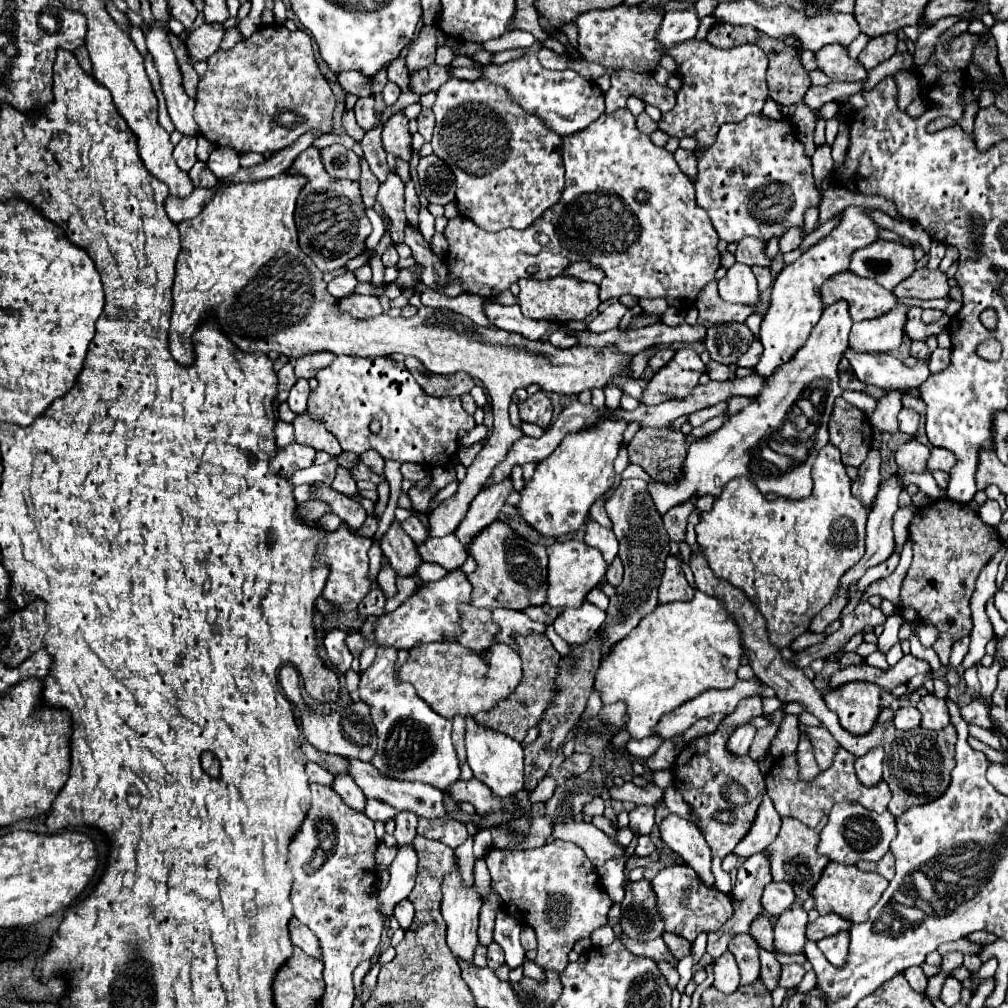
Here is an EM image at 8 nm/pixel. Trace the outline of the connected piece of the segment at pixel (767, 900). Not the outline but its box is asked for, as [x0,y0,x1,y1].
[760,881,796,917]

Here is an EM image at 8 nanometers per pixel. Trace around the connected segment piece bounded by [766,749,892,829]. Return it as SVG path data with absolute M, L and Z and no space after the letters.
M840 749L836 753L832 767L828 771L820 773L820 779L816 779L816 783L800 783L796 779L796 755L788 755L780 761L774 761L772 769L766 773L766 791L768 791L768 797L772 799L776 811L780 813L780 817L794 817L794 819L802 821L804 825L808 825L810 829L814 829L818 825L818 821L824 815L828 815L832 803L854 801L866 809L884 813L888 809L888 801L892 797L892 793L888 791L888 785L884 781L880 781L876 787L870 787L870 789L860 787L860 783L856 783L854 757L848 755L848 751L844 751L844 749Z

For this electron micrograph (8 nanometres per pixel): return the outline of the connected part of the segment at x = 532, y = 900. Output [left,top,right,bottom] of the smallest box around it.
[486,841,612,975]

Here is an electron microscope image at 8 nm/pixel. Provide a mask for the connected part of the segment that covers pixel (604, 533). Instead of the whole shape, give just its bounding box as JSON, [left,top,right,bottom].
[584,519,618,563]

